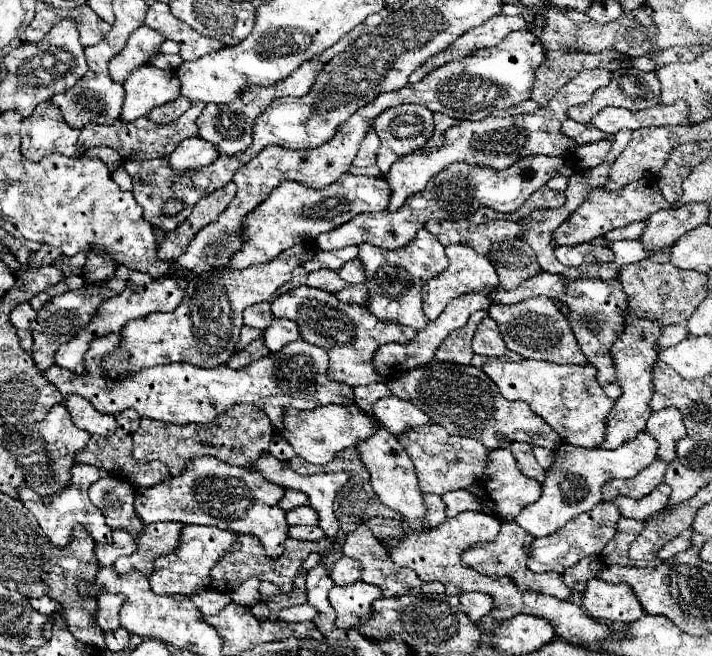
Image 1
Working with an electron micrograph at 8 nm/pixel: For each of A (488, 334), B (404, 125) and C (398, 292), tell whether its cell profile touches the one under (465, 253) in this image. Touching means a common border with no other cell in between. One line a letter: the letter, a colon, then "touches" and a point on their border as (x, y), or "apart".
A: apart
B: apart
C: touches (426, 282)

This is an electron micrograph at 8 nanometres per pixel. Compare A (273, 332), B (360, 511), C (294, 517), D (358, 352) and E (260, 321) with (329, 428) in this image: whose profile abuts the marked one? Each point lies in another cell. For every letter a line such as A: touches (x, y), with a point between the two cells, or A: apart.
A: apart
B: touches (312, 462)
C: apart
D: apart
E: apart

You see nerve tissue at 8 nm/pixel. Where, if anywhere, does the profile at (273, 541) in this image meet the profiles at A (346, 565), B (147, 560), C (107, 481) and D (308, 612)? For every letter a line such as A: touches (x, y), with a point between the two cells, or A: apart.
A: apart
B: touches (166, 521)
C: touches (135, 508)
D: apart

